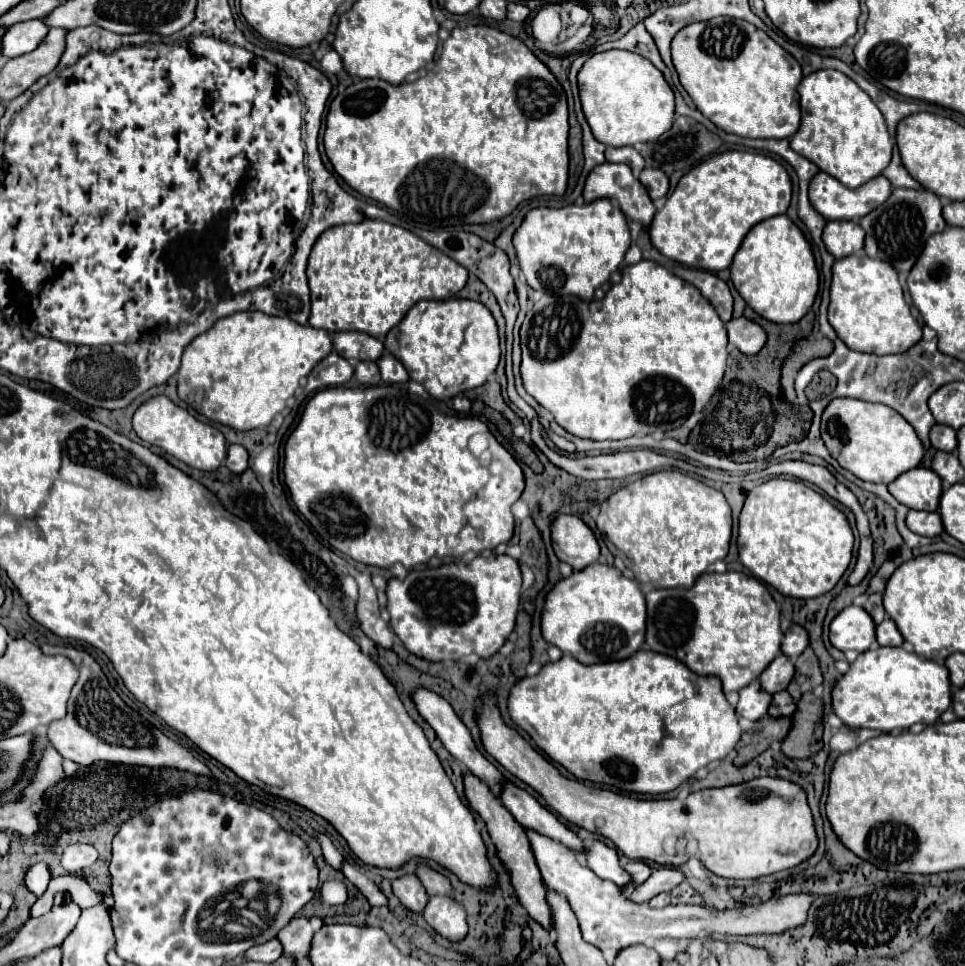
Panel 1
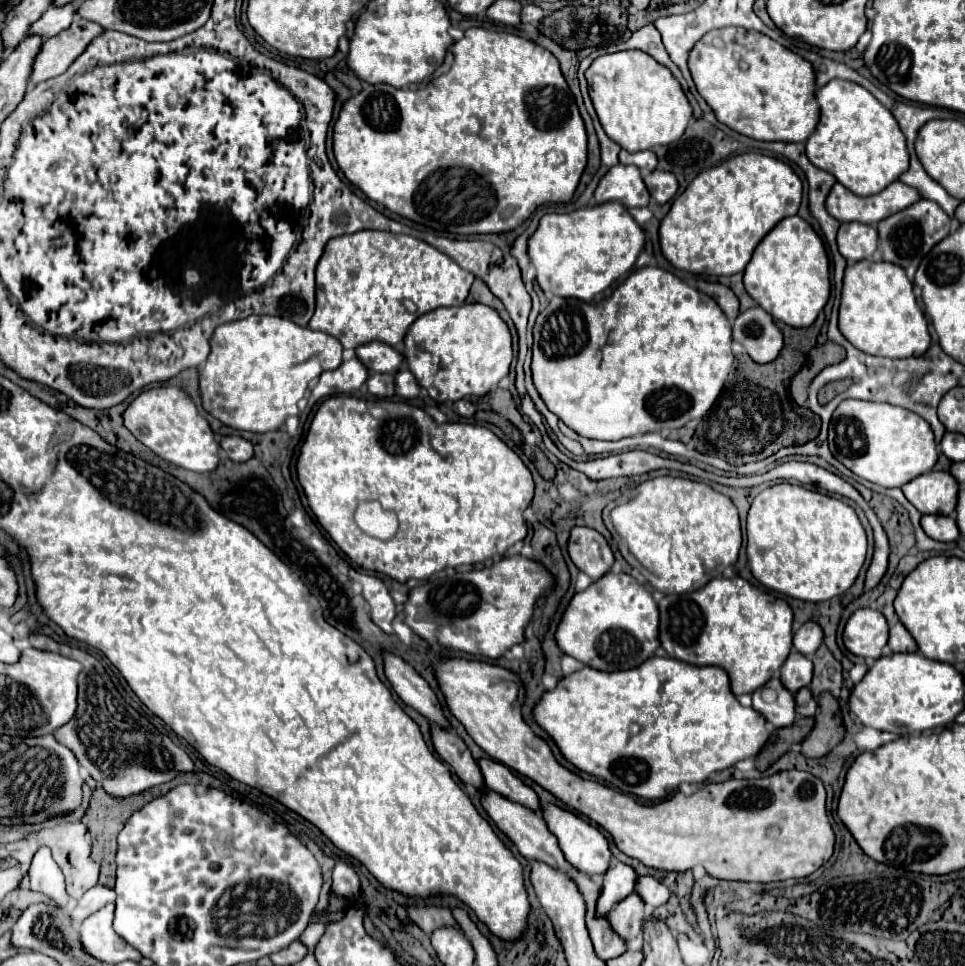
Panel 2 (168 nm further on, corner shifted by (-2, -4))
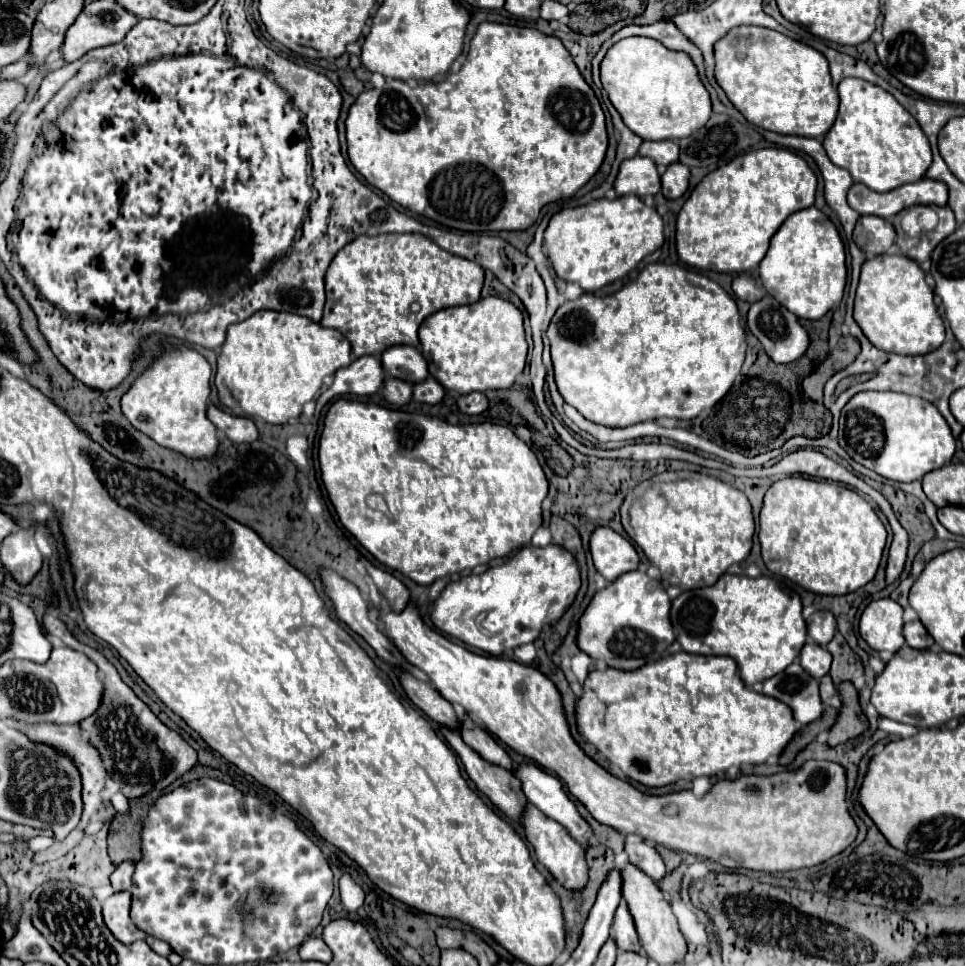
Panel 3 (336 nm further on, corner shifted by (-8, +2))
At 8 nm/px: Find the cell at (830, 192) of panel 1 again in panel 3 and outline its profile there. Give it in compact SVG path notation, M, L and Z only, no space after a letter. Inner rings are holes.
M921 179L919 183L901 185L889 193L875 193L869 187L855 183L849 191L849 205L861 215L877 215L891 219L899 211L913 205L947 205L949 189L943 181Z

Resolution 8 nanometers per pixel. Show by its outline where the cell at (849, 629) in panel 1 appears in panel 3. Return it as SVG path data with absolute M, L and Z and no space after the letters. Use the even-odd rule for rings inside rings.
M893 599L869 603L859 619L859 633L875 651L899 651L905 643L903 607Z

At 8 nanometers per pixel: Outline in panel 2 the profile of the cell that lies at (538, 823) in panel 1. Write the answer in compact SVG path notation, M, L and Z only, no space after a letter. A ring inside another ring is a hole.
M479 759L479 767L481 767L481 773L483 773L485 785L491 791L503 795L505 799L509 799L513 803L519 803L519 805L525 805L529 809L535 809L535 813L541 813L541 803L539 803L537 793L531 787L527 787L505 765L501 765L501 763L493 761L493 759Z

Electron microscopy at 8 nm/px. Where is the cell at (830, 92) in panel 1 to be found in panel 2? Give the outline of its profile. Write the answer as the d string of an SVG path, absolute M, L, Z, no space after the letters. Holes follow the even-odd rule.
M831 79L815 91L815 101L819 105L819 121L805 143L805 153L815 167L835 175L849 191L875 195L897 181L909 167L905 137L897 121L865 87L845 79Z

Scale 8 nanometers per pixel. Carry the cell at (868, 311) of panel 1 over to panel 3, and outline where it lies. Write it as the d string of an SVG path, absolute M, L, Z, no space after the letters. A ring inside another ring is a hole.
M879 255L863 263L853 317L867 339L883 351L923 355L939 349L945 341L945 325L937 313L933 291L925 283L925 273L905 255Z

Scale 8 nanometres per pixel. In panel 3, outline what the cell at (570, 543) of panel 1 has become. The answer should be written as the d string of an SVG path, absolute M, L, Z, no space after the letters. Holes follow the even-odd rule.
M599 527L591 535L591 555L597 571L607 579L615 581L619 575L639 567L639 553L623 535L609 527Z

